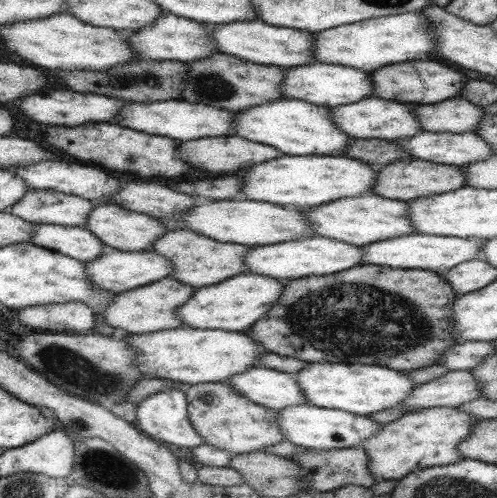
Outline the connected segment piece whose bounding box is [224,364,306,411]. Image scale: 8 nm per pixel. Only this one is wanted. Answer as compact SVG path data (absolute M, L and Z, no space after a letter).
M257 364L243 374L233 374L224 383L259 406L273 411L306 402L295 375L262 368Z

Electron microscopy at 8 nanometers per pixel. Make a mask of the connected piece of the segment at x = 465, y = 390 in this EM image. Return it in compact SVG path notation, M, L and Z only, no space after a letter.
M455 370L445 372L435 380L416 385L409 397L401 401L399 408L457 408L467 401L481 397L481 386L471 372Z

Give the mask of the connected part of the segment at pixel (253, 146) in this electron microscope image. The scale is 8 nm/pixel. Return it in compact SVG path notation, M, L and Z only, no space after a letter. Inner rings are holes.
M233 134L227 136L198 138L193 142L181 142L181 158L185 162L193 162L193 168L197 170L207 170L207 172L219 172L225 175L236 176L245 169L253 168L265 161L271 161L281 157L284 152L277 150L276 147L265 146L264 143L251 142L247 138L239 138Z

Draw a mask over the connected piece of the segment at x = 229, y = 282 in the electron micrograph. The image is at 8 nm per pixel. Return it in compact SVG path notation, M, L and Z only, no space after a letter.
M241 273L214 285L195 288L193 296L179 310L177 316L184 327L198 330L223 330L243 333L260 321L279 302L284 280L265 275Z

